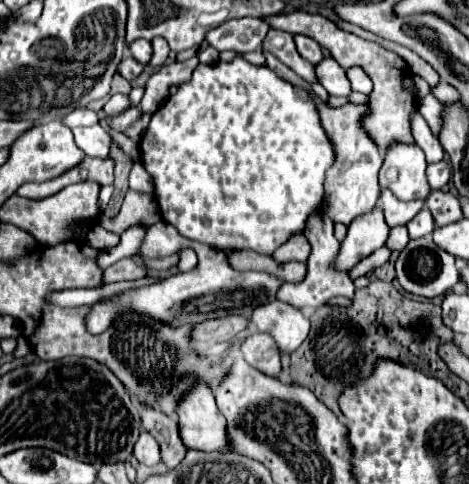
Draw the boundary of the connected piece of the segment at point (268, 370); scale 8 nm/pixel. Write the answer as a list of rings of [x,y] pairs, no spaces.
[[[255,332],[241,344],[241,352],[245,360],[267,376],[279,378],[281,374],[281,356],[277,342],[267,332]]]

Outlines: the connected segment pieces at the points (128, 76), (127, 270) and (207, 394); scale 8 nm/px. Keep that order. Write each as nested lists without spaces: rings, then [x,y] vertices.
[[[125,56],[123,60],[121,60],[121,64],[119,64],[119,74],[125,78],[125,80],[135,80],[139,74],[143,72],[143,66],[137,62],[137,60],[133,60],[133,56]]]
[[[123,258],[105,270],[105,282],[119,280],[139,280],[147,276],[147,268],[137,264],[133,258]]]
[[[197,384],[179,404],[179,436],[187,450],[231,452],[225,416],[217,410],[215,398],[205,384]]]

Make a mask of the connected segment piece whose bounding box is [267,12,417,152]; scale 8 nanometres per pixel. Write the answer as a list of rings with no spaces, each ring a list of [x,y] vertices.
[[[291,12],[291,14],[277,14],[271,16],[267,20],[273,28],[291,32],[291,34],[305,34],[309,38],[313,38],[315,42],[319,42],[323,48],[327,48],[331,52],[331,56],[345,68],[353,68],[353,66],[361,66],[365,70],[365,74],[371,78],[373,82],[373,92],[369,94],[369,114],[361,118],[363,130],[369,134],[369,138],[379,146],[381,152],[387,152],[387,148],[393,142],[401,142],[401,144],[413,144],[413,136],[411,136],[411,114],[417,110],[417,98],[413,92],[409,92],[403,86],[403,78],[407,76],[409,68],[407,62],[397,56],[391,50],[385,50],[381,44],[377,42],[369,42],[363,40],[355,34],[343,32],[339,30],[331,20],[319,16],[319,14],[309,14],[309,12]]]

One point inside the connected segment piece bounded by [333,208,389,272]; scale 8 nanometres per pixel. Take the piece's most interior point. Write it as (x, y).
(367, 233)

